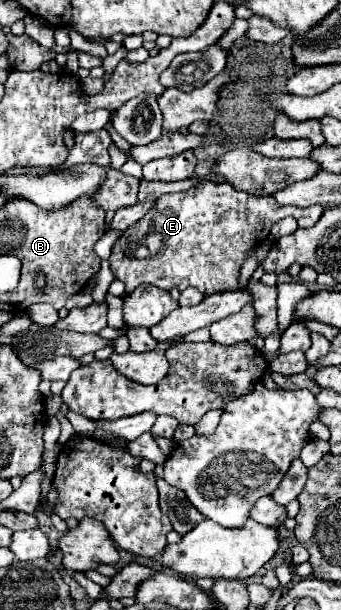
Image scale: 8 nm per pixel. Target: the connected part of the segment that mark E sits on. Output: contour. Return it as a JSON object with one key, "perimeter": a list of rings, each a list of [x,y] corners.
{"perimeter":[[[200,180],[196,186],[192,186],[186,192],[172,192],[162,194],[154,208],[138,220],[134,226],[126,228],[122,236],[112,246],[110,256],[110,268],[118,280],[125,284],[125,293],[132,292],[132,288],[138,288],[140,284],[152,284],[162,290],[186,290],[188,286],[198,288],[202,294],[216,294],[222,290],[236,290],[240,268],[248,260],[248,252],[258,246],[262,240],[268,238],[270,228],[274,222],[292,216],[296,218],[300,228],[314,226],[318,218],[322,216],[322,206],[310,206],[310,208],[294,208],[294,206],[280,206],[272,196],[252,196],[248,192],[238,192],[230,184],[222,182],[210,182]]]}

